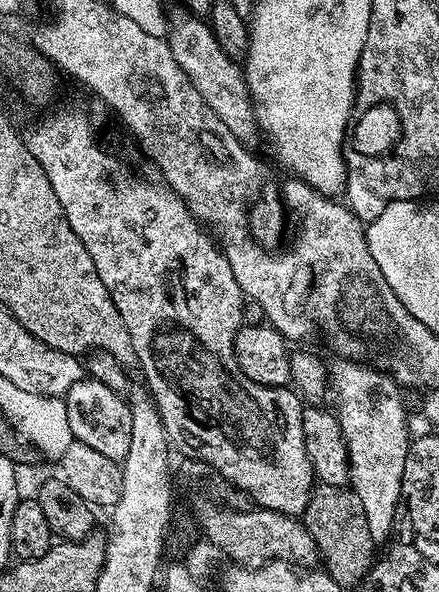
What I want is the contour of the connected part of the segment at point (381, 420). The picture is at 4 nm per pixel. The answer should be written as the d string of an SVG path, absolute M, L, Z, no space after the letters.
M337 359L331 365L331 393L337 396L335 412L349 452L352 491L359 495L359 503L363 503L363 511L367 511L371 539L374 543L385 543L392 538L397 524L403 463L411 440L411 413L405 410L402 386L380 368L372 368L353 359Z

